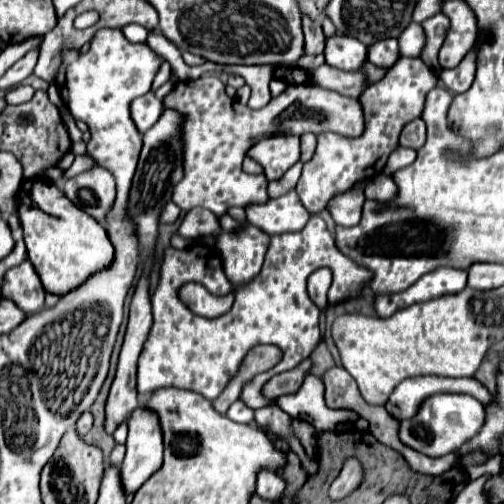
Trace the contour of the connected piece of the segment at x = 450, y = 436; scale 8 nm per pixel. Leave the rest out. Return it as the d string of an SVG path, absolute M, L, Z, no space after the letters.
M437 395L429 397L425 405L421 405L421 411L413 419L401 421L399 437L405 441L405 445L411 445L413 449L429 455L429 457L441 457L451 453L453 449L463 447L469 439L473 439L479 429L485 423L485 407L469 397L469 395Z

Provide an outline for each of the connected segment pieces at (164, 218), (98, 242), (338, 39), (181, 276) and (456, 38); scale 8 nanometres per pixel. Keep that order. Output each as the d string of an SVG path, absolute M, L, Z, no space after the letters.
M169 203L169 205L165 205L165 209L163 209L163 213L161 213L161 223L174 223L179 218L180 213L181 209L175 205L175 203Z
M47 179L33 181L29 191L21 191L19 219L25 233L29 261L39 273L47 293L61 297L113 263L115 249L105 227L77 209L63 191Z
M335 35L327 39L325 61L341 71L361 71L367 63L367 47L361 41L353 41L353 37Z
M311 215L309 223L299 233L273 235L261 273L253 283L235 291L235 301L231 311L207 319L191 313L179 299L177 291L183 283L195 281L201 283L211 295L223 297L233 291L233 285L227 281L221 265L219 251L211 245L195 243L185 249L169 247L161 263L161 279L151 297L153 305L153 327L149 339L143 345L139 355L137 369L137 391L139 401L145 401L153 391L163 387L177 387L201 393L207 399L217 399L221 389L227 387L249 353L251 347L259 343L273 343L283 349L283 359L279 365L267 373L255 375L255 379L245 385L245 403L253 409L267 405L261 397L261 387L277 373L297 367L321 339L319 315L321 309L307 295L307 277L319 267L331 267L333 287L329 289L329 303L341 301L349 295L357 295L363 285L369 283L371 275L365 267L357 267L349 257L339 253L331 233L325 227L325 221L319 215Z
M443 1L443 13L451 19L451 31L439 51L439 63L443 69L457 67L477 37L477 17L465 1Z

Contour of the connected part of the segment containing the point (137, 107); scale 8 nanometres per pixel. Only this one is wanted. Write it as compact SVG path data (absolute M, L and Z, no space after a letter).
M149 91L143 97L137 97L131 105L131 117L141 133L145 133L149 127L157 123L157 119L163 113L163 103Z

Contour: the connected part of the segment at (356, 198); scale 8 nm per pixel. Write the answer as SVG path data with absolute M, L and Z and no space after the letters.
M357 189L357 191L347 191L347 193L337 195L335 199L329 201L327 207L329 207L331 217L335 219L337 225L341 225L341 227L353 227L361 219L361 207L363 207L363 203L365 203L363 191Z

